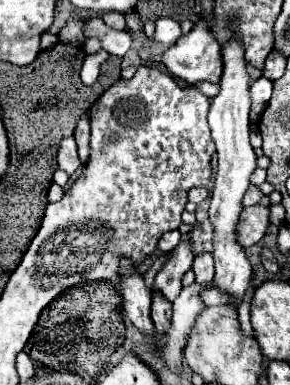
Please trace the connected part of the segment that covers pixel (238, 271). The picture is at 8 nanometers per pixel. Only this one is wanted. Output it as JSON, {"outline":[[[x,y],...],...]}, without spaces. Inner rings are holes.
{"outline":[[[232,38],[226,46],[222,46],[222,58],[224,58],[224,74],[220,80],[220,94],[212,100],[210,106],[210,114],[208,114],[208,124],[212,130],[212,138],[216,142],[216,154],[218,154],[218,172],[214,178],[214,190],[210,194],[210,222],[214,228],[214,236],[212,236],[212,246],[214,246],[214,264],[216,264],[216,286],[220,290],[226,290],[232,294],[232,306],[240,306],[248,282],[250,282],[250,274],[252,274],[252,266],[244,254],[244,248],[238,246],[238,238],[236,238],[236,226],[240,220],[240,212],[242,212],[242,196],[250,186],[250,176],[256,170],[256,154],[254,148],[250,146],[248,140],[248,130],[250,130],[250,120],[248,120],[248,112],[250,112],[250,94],[248,94],[248,72],[246,72],[246,62],[242,56],[242,42],[238,38]]]}

